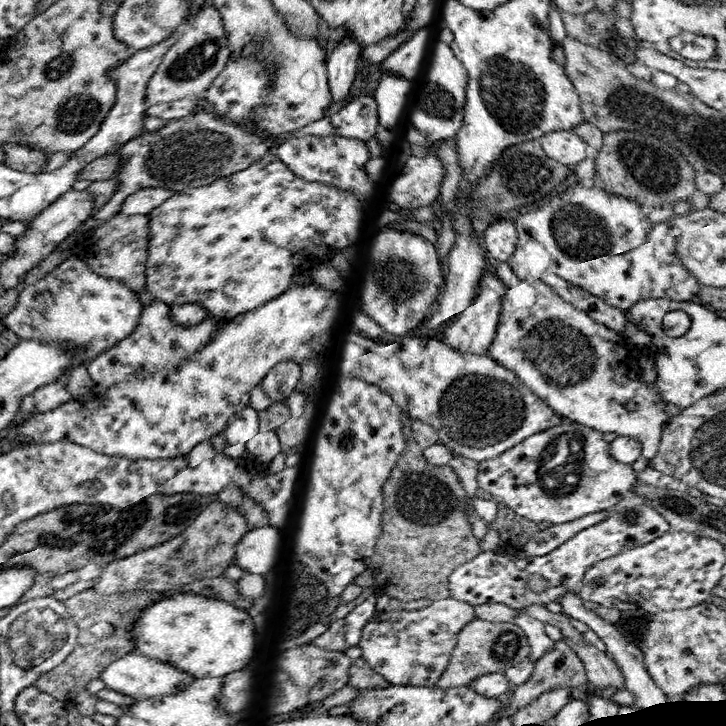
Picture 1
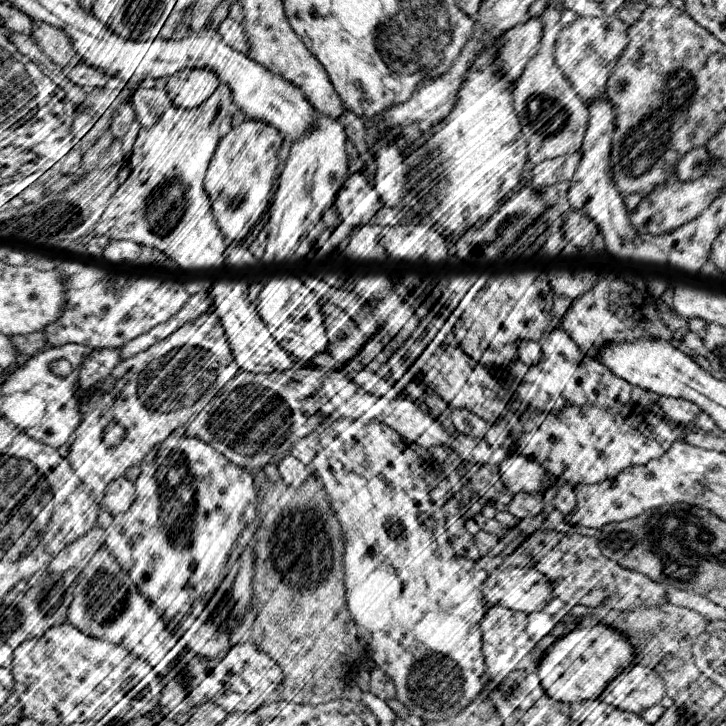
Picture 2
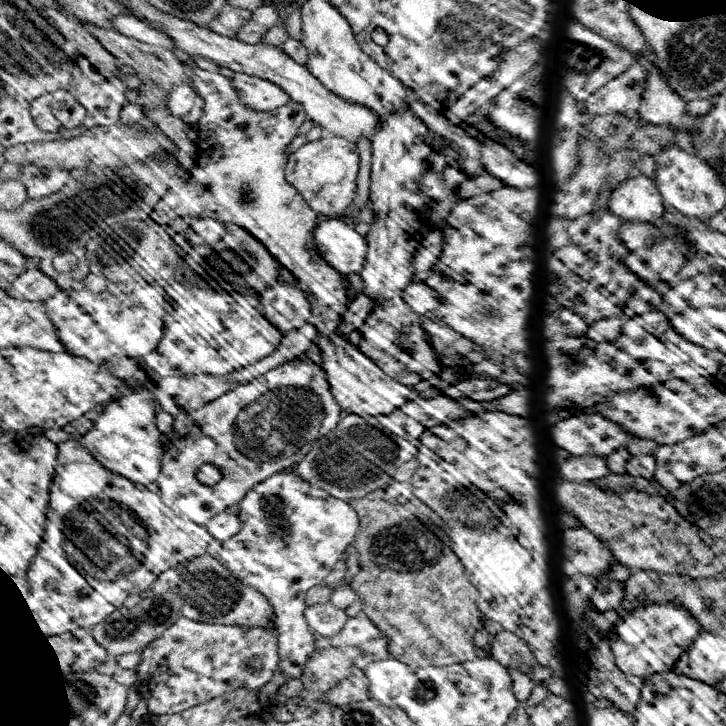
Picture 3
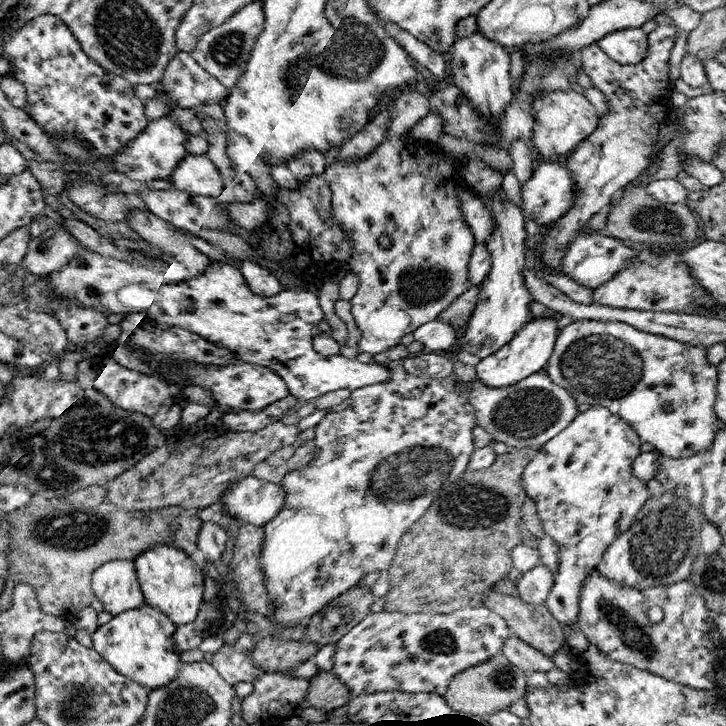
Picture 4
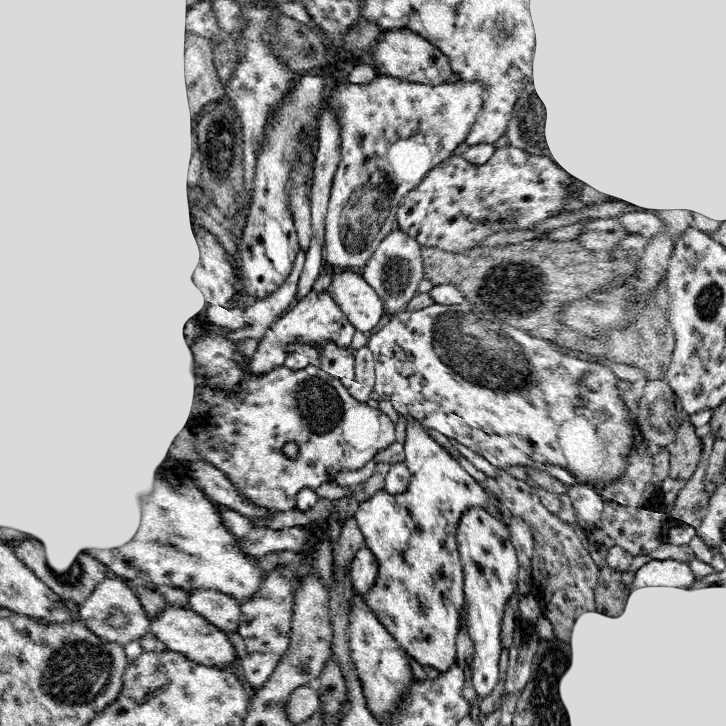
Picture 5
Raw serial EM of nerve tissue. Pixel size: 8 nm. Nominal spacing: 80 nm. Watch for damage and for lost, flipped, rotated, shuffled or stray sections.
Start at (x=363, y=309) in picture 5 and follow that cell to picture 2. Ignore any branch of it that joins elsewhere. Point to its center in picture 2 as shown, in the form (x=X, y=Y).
(x=161, y=198)

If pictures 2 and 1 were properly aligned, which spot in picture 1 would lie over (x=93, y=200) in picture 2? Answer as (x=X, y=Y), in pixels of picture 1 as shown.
(x=593, y=87)

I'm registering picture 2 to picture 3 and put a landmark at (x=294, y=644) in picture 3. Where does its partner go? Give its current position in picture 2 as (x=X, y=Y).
(x=180, y=674)

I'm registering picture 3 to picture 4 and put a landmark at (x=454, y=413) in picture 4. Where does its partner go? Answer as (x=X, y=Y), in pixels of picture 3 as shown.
(x=434, y=441)

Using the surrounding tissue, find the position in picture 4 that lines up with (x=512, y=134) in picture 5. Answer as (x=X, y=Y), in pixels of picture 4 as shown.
(x=655, y=494)

